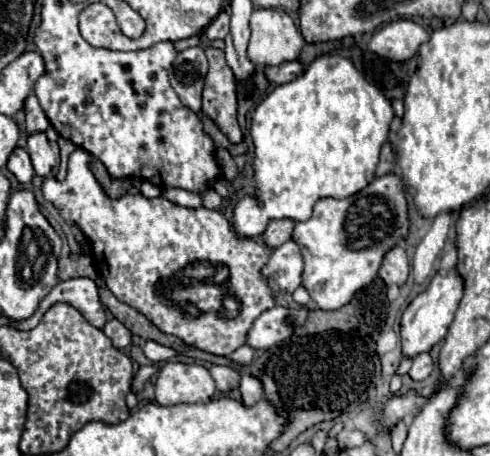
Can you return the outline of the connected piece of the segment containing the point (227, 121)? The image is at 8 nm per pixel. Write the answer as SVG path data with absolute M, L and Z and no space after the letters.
M208 47L206 57L210 71L204 81L202 109L210 119L216 121L216 125L228 135L232 143L238 143L242 139L242 131L236 121L236 77L220 49Z

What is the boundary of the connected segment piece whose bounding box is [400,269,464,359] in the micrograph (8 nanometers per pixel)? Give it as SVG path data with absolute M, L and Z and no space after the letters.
M452 269L446 277L434 275L428 289L424 293L420 293L406 307L406 311L402 313L402 323L400 323L402 355L406 359L416 357L418 353L428 353L436 343L440 343L444 339L444 335L448 333L448 327L450 327L450 323L454 319L454 313L458 309L458 303L462 299L462 291L464 291L464 285L460 281L460 275L456 273L456 269Z

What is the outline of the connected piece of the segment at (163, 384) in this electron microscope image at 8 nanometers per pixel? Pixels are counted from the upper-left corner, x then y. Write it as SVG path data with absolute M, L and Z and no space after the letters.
M166 363L156 381L156 401L160 405L206 403L216 395L216 383L202 365Z

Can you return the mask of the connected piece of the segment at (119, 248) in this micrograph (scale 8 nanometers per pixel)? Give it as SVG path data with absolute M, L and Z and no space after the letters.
M76 149L68 161L68 173L62 183L54 177L46 177L42 193L48 201L60 207L66 223L78 223L90 241L92 259L98 265L106 287L118 301L134 307L146 319L150 319L162 333L180 337L186 345L194 345L214 355L232 355L246 343L248 331L260 313L276 307L274 291L268 279L262 275L262 267L270 259L270 249L256 239L240 237L226 217L218 211L184 209L168 201L166 197L146 199L138 195L124 195L110 199L90 171L90 155L84 149Z

